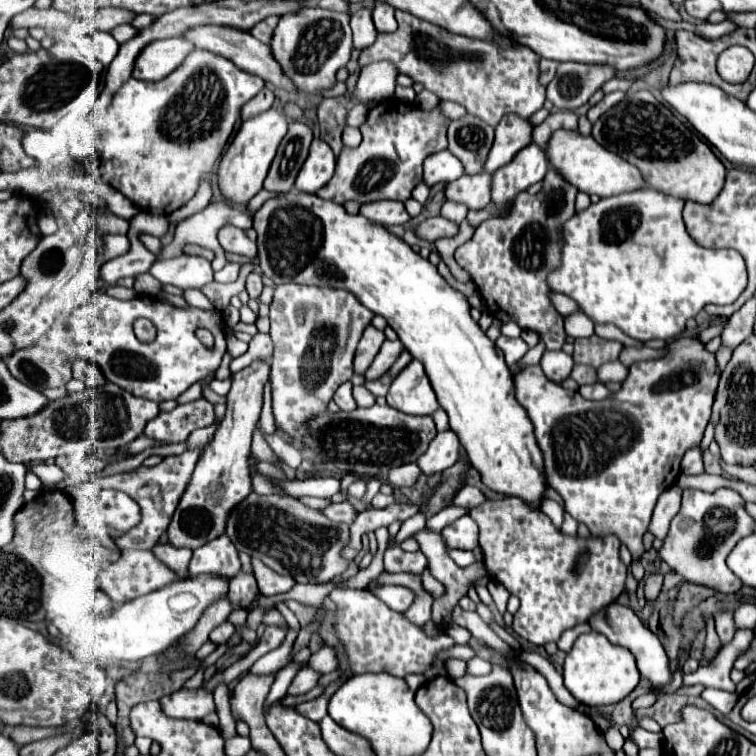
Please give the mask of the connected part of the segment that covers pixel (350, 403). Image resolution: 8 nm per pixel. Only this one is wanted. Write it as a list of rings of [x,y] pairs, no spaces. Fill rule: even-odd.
[[[345,382],[343,386],[339,386],[339,390],[335,392],[333,400],[335,400],[335,404],[337,404],[341,410],[355,410],[357,406],[355,406],[355,400],[353,400],[353,396],[351,396],[351,382]]]

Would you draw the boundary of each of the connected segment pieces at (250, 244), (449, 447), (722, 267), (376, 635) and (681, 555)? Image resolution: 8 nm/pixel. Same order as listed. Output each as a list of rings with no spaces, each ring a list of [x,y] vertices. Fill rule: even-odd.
[[[223,226],[219,232],[219,242],[223,246],[223,250],[245,256],[249,260],[257,257],[258,249],[255,241],[249,240],[245,236],[243,230],[235,228],[235,226]]]
[[[439,432],[429,444],[427,452],[417,460],[417,466],[425,476],[439,474],[459,460],[459,448],[461,444],[455,432]]]
[[[645,186],[631,194],[601,198],[587,210],[577,212],[563,226],[565,246],[561,268],[549,274],[551,290],[577,300],[593,322],[611,322],[639,342],[679,336],[685,330],[685,322],[705,304],[733,304],[747,286],[745,260],[735,250],[707,250],[697,246],[681,220],[683,206],[683,198],[671,198],[669,194],[659,194],[659,190]]]
[[[333,590],[329,596],[337,604],[337,634],[347,648],[351,668],[347,674],[343,674],[339,680],[335,680],[321,698],[295,706],[295,710],[301,716],[305,716],[313,722],[321,722],[323,716],[327,714],[327,696],[333,696],[333,692],[353,674],[387,672],[387,674],[393,674],[399,678],[403,678],[407,674],[423,674],[425,678],[447,674],[445,668],[435,668],[437,652],[453,646],[453,638],[449,638],[445,632],[441,632],[441,636],[429,638],[421,630],[421,626],[407,622],[401,612],[395,612],[389,606],[385,606],[369,590]]]
[[[719,488],[715,492],[703,490],[683,490],[683,502],[677,516],[671,520],[665,544],[659,556],[669,564],[669,568],[681,574],[687,582],[713,588],[721,594],[737,594],[743,584],[727,568],[725,560],[739,540],[755,532],[755,520],[747,514],[741,494],[731,488]]]

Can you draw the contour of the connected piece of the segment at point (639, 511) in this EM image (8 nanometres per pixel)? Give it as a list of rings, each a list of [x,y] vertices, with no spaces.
[[[677,338],[665,348],[667,354],[663,358],[631,364],[621,390],[599,402],[585,400],[579,392],[565,390],[547,380],[541,366],[529,366],[515,374],[517,400],[535,424],[537,444],[545,456],[549,486],[561,494],[565,510],[575,520],[587,524],[593,536],[605,538],[615,534],[629,548],[632,560],[640,559],[645,552],[643,534],[649,528],[659,494],[675,484],[683,454],[695,448],[703,438],[721,374],[715,354],[707,352],[705,344],[697,338]]]

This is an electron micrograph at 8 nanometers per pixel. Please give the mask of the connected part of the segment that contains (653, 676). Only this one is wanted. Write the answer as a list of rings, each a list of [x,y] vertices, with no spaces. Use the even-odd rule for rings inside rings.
[[[613,602],[611,606],[605,606],[597,614],[593,614],[589,618],[589,626],[595,632],[601,632],[603,636],[607,636],[613,644],[623,646],[623,648],[629,648],[629,652],[637,660],[637,666],[639,666],[641,676],[647,678],[647,680],[651,680],[653,682],[653,688],[659,688],[659,686],[663,686],[663,684],[667,684],[671,680],[671,674],[673,672],[669,668],[669,660],[667,660],[667,654],[665,654],[659,638],[639,620],[639,616],[631,608],[627,608],[627,606],[619,604],[619,602]]]

